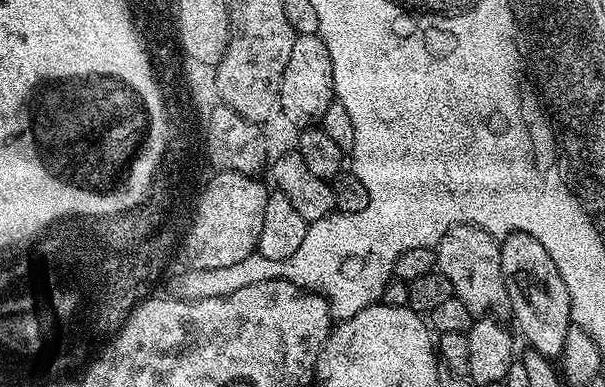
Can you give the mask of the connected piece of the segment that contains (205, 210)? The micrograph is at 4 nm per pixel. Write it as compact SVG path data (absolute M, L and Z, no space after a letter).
M223 170L214 176L214 180L210 180L210 184L206 187L206 191L198 195L200 199L200 206L196 209L196 224L194 227L189 227L183 231L182 234L182 248L184 244L184 260L182 256L182 262L185 262L185 267L188 270L214 270L220 271L222 268L227 268L230 264L238 264L238 260L246 260L246 256L257 253L256 245L258 244L258 236L262 236L262 216L266 212L266 200L268 199L270 190L269 187L264 187L260 183L261 179L259 177L253 176L251 174L239 174L238 172L230 172L229 170Z

